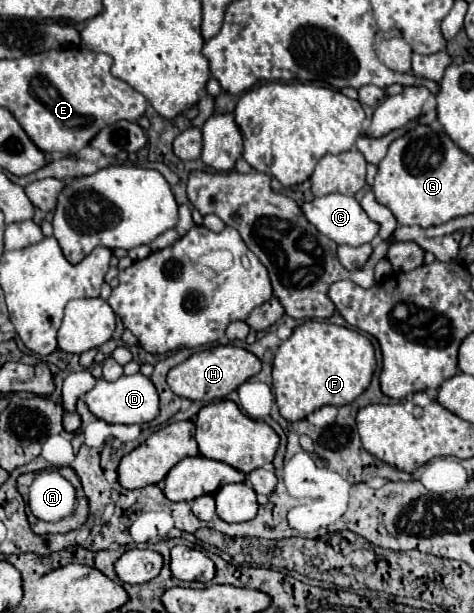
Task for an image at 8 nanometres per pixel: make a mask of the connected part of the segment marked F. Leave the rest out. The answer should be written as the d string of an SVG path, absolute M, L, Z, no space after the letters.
M324 321L298 325L274 355L272 385L280 415L300 421L324 405L352 403L370 385L374 367L374 347L362 333Z

